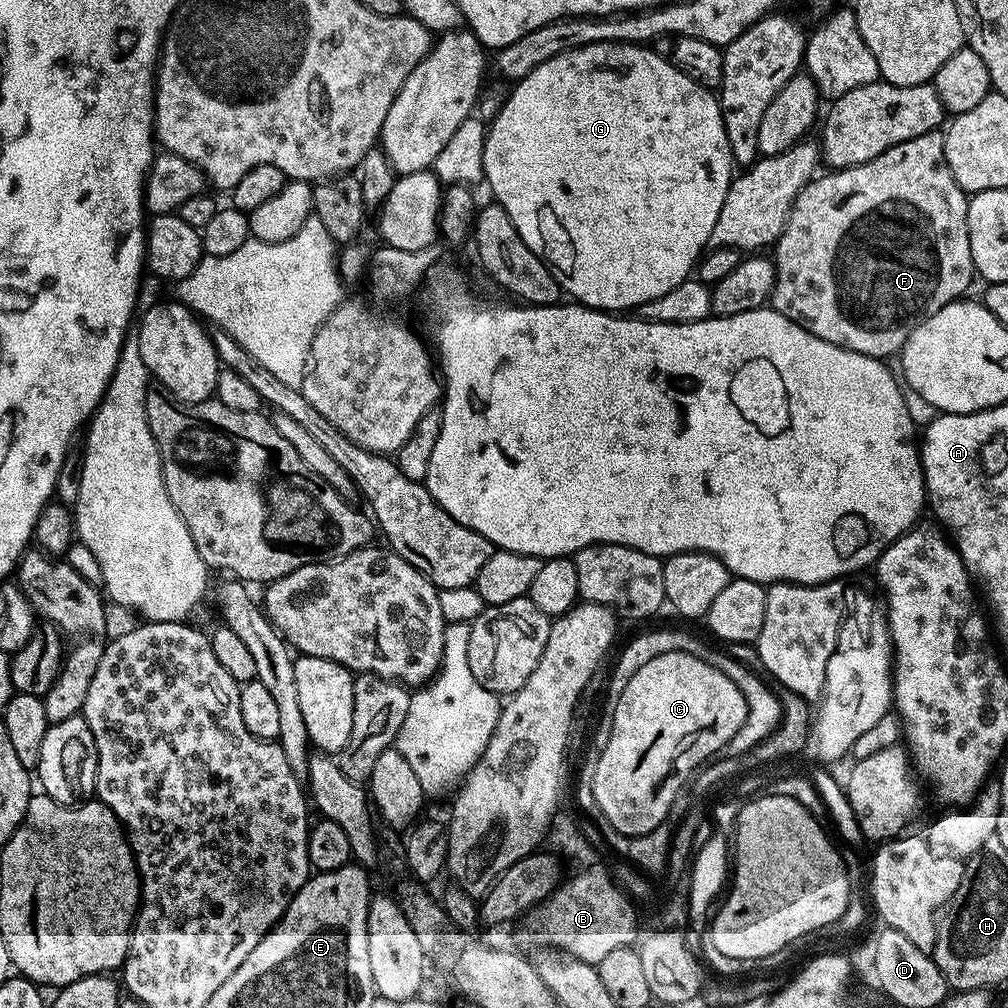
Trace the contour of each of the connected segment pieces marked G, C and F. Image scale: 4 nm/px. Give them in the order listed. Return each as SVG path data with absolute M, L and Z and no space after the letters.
M591 44L590 46L582 46L574 50L566 50L562 54L552 56L546 62L542 62L542 66L538 66L534 70L530 70L530 74L523 76L521 80L515 81L512 93L504 100L504 105L496 112L492 124L487 125L488 137L486 138L486 146L484 147L484 180L488 188L492 191L491 199L498 203L506 210L506 214L510 214L510 222L514 222L514 226L518 230L518 234L522 238L522 242L526 242L526 246L534 254L538 254L538 258L550 270L550 274L554 274L554 278L560 283L561 289L565 293L568 292L573 301L579 302L586 308L599 308L605 312L613 314L623 313L624 308L639 309L641 304L650 302L654 298L662 298L662 294L667 294L670 290L674 290L674 286L678 286L682 281L689 279L693 275L694 269L702 255L709 247L708 239L710 238L710 230L714 230L714 222L718 222L718 213L722 210L722 202L726 202L726 190L732 184L734 179L734 161L730 154L730 142L726 138L726 126L722 122L722 110L720 109L719 99L703 84L699 84L694 78L690 78L675 63L672 64L668 60L663 60L656 52L651 52L651 47L641 46L638 44Z
M675 652L674 654L658 654L658 658L646 662L646 666L642 666L642 670L638 670L638 674L634 674L634 678L627 683L626 690L622 692L618 704L614 706L614 724L613 729L610 730L610 740L605 748L600 751L598 764L594 766L592 788L594 798L596 804L601 808L602 814L609 820L610 826L623 835L640 836L650 834L663 820L667 820L670 804L674 801L676 794L685 791L686 785L684 783L687 782L688 775L690 775L690 780L690 777L701 765L711 761L713 757L722 752L723 747L734 738L738 730L742 730L742 722L746 722L747 713L748 703L742 694L742 690L738 690L738 686L734 686L734 682L730 682L730 678L726 678L726 674L722 674L722 670L710 666L699 656L691 656L685 652Z
M937 130L927 132L913 140L902 142L865 164L853 168L828 170L817 175L800 191L794 206L788 215L784 233L778 237L774 245L774 263L776 265L776 281L772 287L770 306L778 314L790 318L798 326L802 326L810 334L830 342L834 346L842 346L846 350L854 350L858 354L877 358L895 357L904 347L906 338L910 338L920 323L930 314L938 314L942 306L961 299L964 292L974 281L974 269L970 258L970 234L968 233L968 202L969 197L963 188L958 186L944 153L944 132Z

